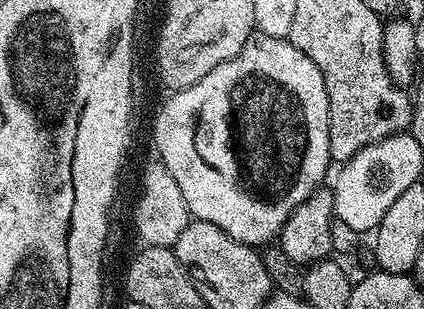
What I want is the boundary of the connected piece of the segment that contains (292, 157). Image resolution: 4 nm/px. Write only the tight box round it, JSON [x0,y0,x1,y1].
[152,34,330,249]

